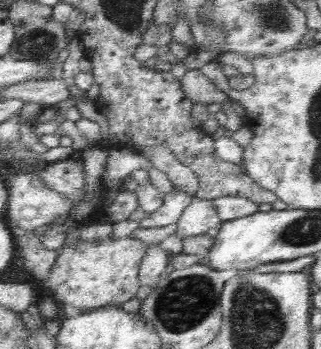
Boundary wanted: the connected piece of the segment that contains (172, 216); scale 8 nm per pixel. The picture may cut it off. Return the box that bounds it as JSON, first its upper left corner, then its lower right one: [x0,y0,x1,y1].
[138,189,193,228]

